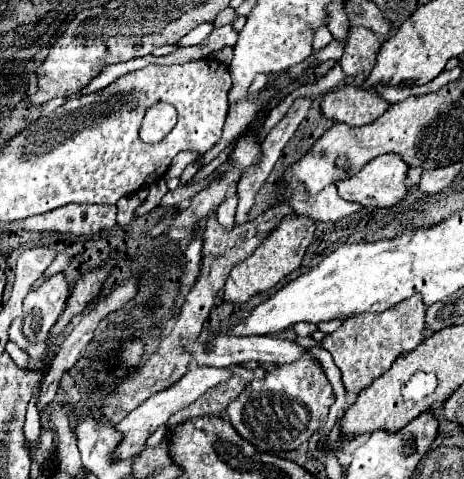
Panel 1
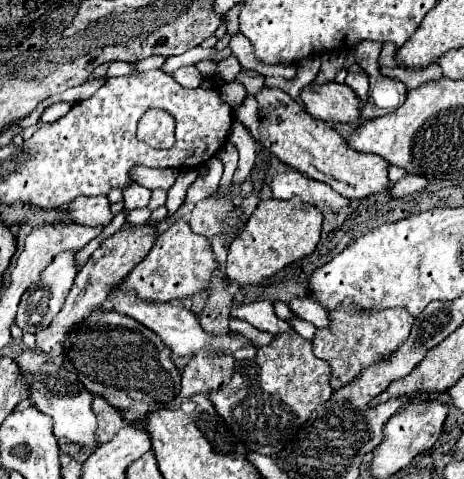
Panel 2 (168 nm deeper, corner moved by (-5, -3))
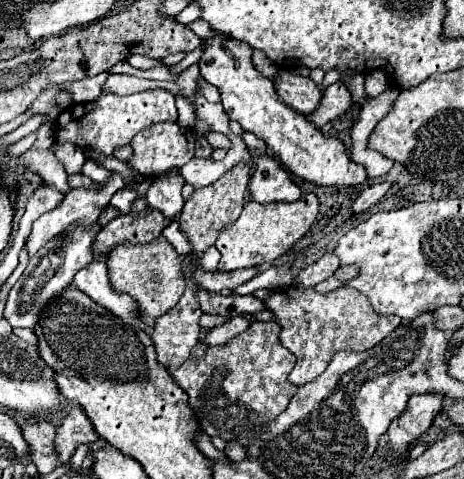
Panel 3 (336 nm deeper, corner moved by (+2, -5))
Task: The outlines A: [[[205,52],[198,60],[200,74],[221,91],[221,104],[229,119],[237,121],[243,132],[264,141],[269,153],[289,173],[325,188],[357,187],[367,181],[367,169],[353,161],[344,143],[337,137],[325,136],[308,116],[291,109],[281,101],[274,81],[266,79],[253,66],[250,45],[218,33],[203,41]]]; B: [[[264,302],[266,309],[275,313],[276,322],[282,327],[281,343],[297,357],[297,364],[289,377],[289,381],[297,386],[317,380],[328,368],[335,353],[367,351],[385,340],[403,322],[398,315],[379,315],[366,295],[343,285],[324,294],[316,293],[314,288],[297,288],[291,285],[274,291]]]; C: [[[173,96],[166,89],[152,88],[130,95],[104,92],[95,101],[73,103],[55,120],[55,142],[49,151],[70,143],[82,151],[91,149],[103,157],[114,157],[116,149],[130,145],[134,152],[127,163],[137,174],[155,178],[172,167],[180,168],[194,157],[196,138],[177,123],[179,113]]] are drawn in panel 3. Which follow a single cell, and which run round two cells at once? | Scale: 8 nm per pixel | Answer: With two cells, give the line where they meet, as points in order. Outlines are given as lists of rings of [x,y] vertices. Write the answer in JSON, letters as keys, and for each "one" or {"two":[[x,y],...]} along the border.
{"A":"one","B":"one","C":{"two":[[176,123],[160,122],[150,124],[141,129],[131,139],[130,144]]}}

